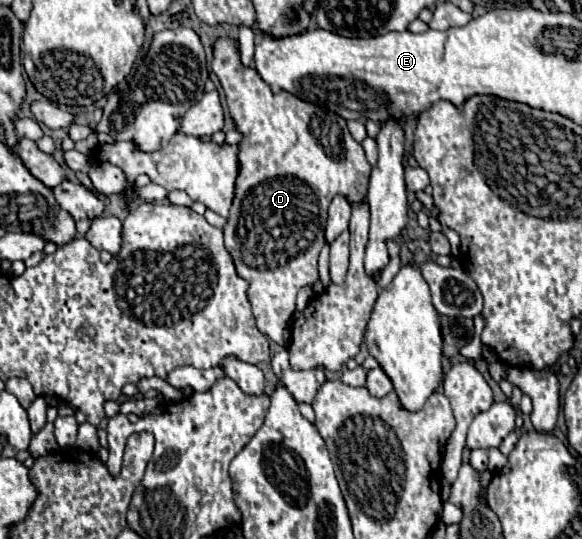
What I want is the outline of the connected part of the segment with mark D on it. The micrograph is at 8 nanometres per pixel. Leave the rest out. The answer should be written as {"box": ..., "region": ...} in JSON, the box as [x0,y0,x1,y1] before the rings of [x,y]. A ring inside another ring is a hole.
{"box":[212,38,370,344],"region":[[[216,38],[212,72],[218,76],[226,92],[228,114],[234,120],[236,130],[242,134],[242,140],[238,142],[240,168],[230,218],[224,226],[224,244],[234,260],[238,276],[248,282],[248,302],[252,304],[258,330],[270,340],[282,344],[284,322],[294,312],[298,290],[304,286],[314,286],[318,282],[316,262],[318,252],[324,246],[328,204],[336,194],[348,196],[350,202],[366,196],[370,164],[364,158],[362,146],[350,136],[346,120],[342,116],[336,116],[334,112],[328,112],[316,104],[304,102],[284,90],[274,94],[258,76],[254,66],[242,64],[236,40]]]}

